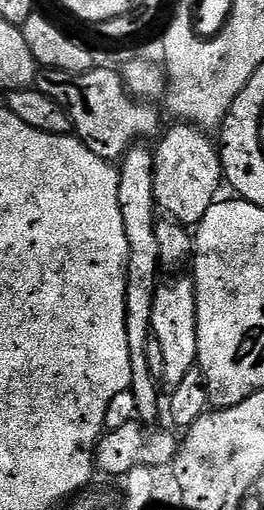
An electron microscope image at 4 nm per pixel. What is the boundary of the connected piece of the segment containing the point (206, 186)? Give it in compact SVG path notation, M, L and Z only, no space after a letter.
M199 125L172 126L163 131L164 139L154 146L154 196L157 207L167 217L183 226L195 228L200 225L212 203L217 201L224 170L220 167L220 152L215 141L203 134Z

